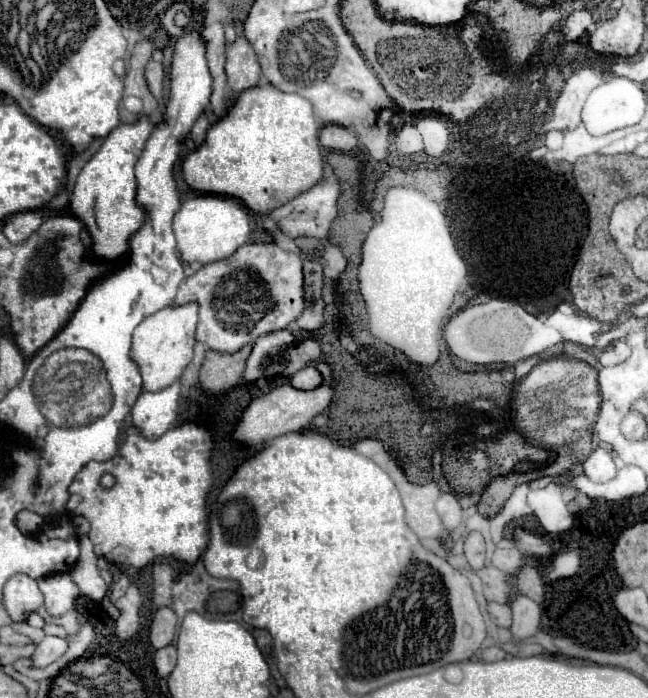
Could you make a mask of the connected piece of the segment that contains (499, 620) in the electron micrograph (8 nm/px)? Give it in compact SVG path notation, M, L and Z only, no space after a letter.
M488 604L488 610L490 610L490 616L492 620L500 626L500 628L510 628L512 626L512 612L510 612L510 606L504 604Z

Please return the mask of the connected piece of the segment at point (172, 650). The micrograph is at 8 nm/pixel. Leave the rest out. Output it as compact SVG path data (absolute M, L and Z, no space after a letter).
M168 644L168 646L160 648L160 650L156 650L154 666L156 666L158 676L166 678L174 670L174 664L176 664L176 646L174 644Z

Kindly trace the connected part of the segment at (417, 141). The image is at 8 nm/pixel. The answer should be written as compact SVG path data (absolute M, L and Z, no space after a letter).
M402 128L402 130L396 134L396 148L398 148L402 154L420 152L420 150L422 150L422 138L420 138L420 134L416 132L416 128Z

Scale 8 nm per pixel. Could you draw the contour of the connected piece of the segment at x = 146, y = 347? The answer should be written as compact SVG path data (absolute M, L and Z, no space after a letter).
M196 302L188 304L172 304L166 306L148 318L140 322L140 326L134 330L134 340L132 340L132 356L140 366L142 380L144 380L144 390L158 392L162 388L168 388L174 380L178 380L184 372L184 368L192 360L194 352L194 332L198 324L198 310L200 306Z

